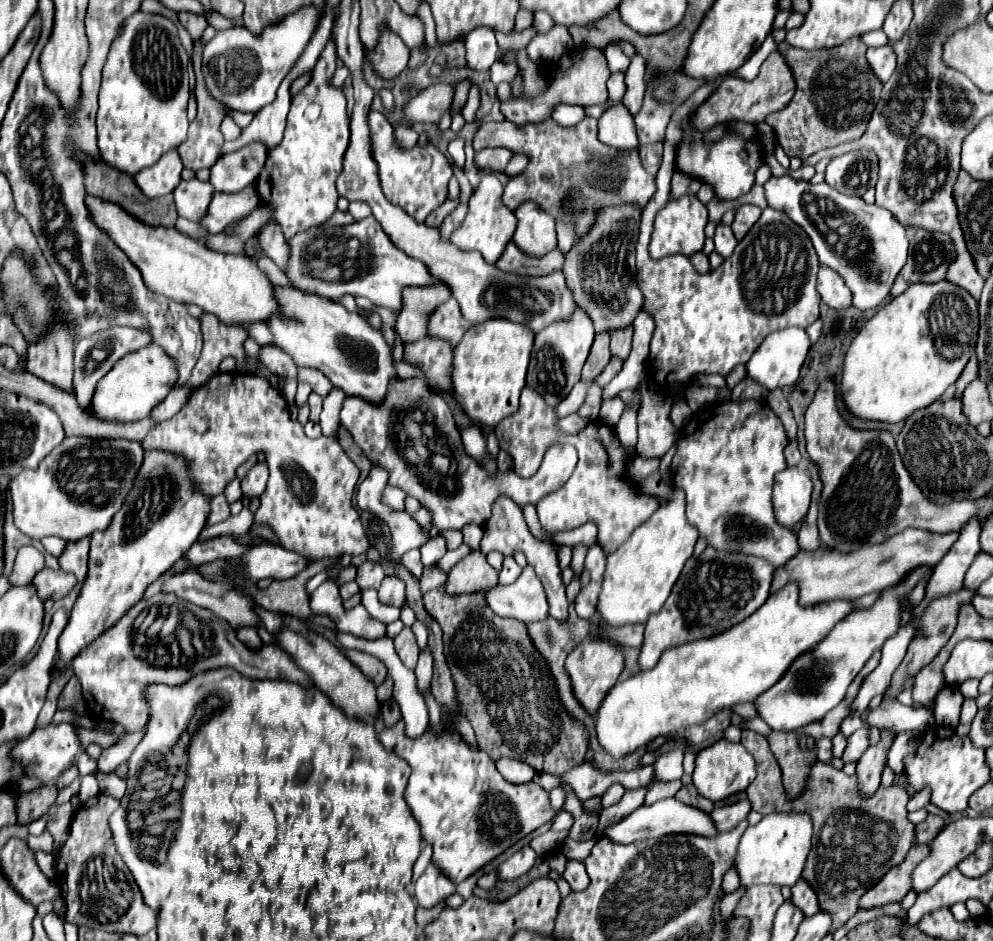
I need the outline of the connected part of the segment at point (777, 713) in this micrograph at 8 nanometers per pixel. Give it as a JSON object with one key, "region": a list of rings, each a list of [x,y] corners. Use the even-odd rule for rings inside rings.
{"region":[[[916,568],[916,572],[910,572],[898,586],[884,590],[882,598],[874,606],[856,610],[848,618],[838,622],[834,630],[816,646],[814,652],[796,658],[796,662],[788,668],[782,680],[754,700],[758,716],[772,730],[782,730],[782,732],[792,732],[806,724],[820,722],[836,704],[844,700],[850,682],[862,670],[872,652],[880,650],[882,644],[898,632],[900,612],[902,612],[900,600],[906,594],[910,594],[920,580],[928,580],[930,574],[932,572],[928,568]]]}

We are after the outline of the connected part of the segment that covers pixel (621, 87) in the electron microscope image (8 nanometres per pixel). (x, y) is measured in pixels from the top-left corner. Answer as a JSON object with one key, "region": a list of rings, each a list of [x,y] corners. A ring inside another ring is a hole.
{"region":[[[612,74],[608,80],[608,92],[610,92],[610,100],[618,102],[622,100],[624,92],[626,92],[626,84],[624,84],[624,74]]]}

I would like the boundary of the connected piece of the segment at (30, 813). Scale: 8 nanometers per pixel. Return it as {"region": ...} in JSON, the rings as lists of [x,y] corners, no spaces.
{"region":[[[52,786],[52,788],[40,788],[40,790],[34,790],[34,792],[28,792],[28,794],[20,794],[18,796],[18,824],[30,824],[38,818],[42,818],[50,804],[56,800],[56,794],[58,790]]]}

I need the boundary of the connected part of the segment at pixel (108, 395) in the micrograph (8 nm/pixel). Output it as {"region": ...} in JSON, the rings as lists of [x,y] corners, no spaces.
{"region":[[[150,344],[138,352],[132,352],[124,356],[124,360],[118,360],[114,368],[100,380],[92,410],[102,420],[120,420],[120,422],[134,422],[140,418],[146,418],[154,406],[158,406],[168,392],[176,386],[176,362],[156,344]]]}

